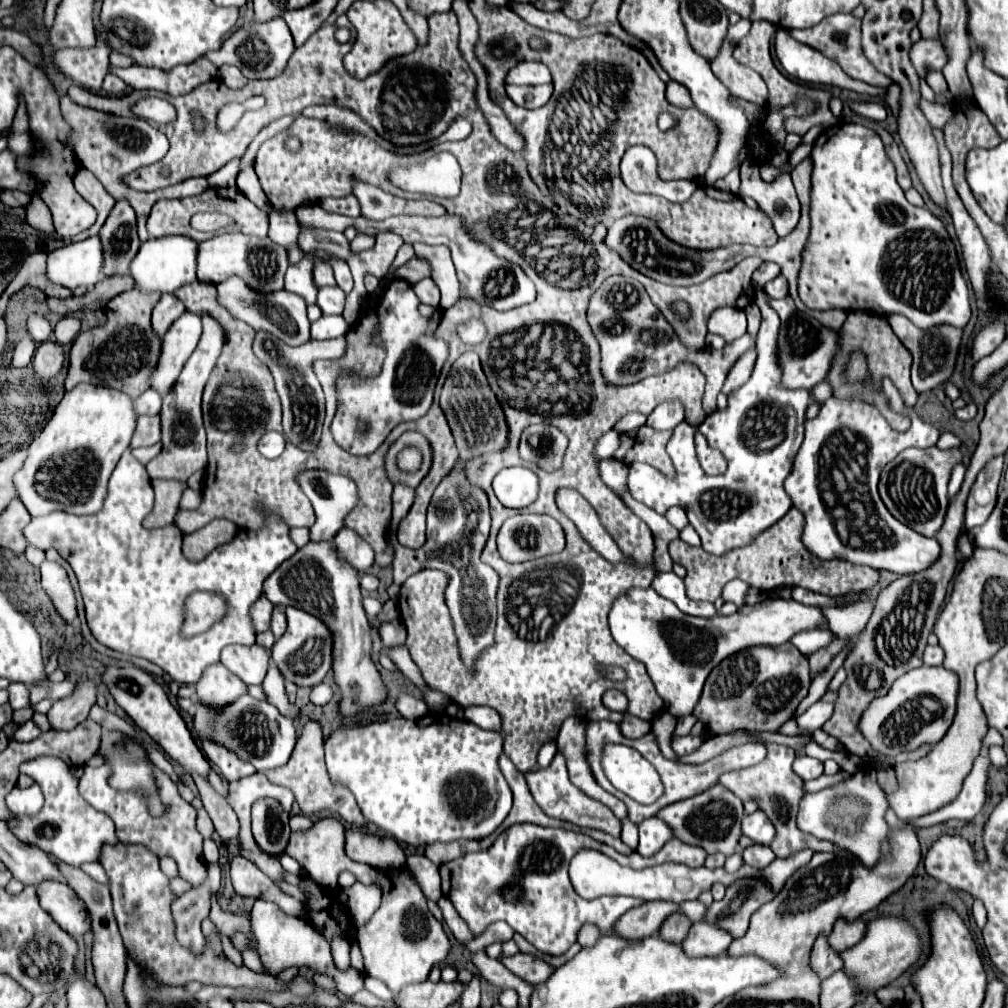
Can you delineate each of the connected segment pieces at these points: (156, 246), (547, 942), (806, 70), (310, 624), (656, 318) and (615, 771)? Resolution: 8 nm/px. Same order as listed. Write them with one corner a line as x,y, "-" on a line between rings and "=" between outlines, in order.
161,236
145,240
131,262
131,276
135,278
137,288
145,292
175,292
181,286
195,282
197,246
199,242
189,236
=
513,824
491,844
491,848
465,854
449,864
443,864
443,892
453,902
455,910
467,922
467,926
475,930
475,934
481,934
481,930
487,930
493,922
503,920
515,932
521,932
521,936
525,936
543,954
561,956
577,940
577,932
585,922
593,922
595,926
599,926
599,930
609,932
627,910
641,904
641,900
627,896
601,896
595,900
583,900
573,890
567,876
569,860
573,858
573,854
577,854
577,850
583,848
601,850
605,856
617,860
621,866
629,866
635,870
665,862
697,868
703,866
707,856
705,850
689,846
677,838
671,838
651,858
645,858
637,852
623,856
613,848
599,844
583,834
543,828
537,824
=
783,28
777,30
777,38
775,38
775,54
781,62
781,66
787,70
787,74
791,74
793,78
799,78
803,82
813,82
813,84
825,84
825,86
837,86
837,88
847,88
847,90
853,90
853,92
861,92
861,94
869,94
877,100
883,102
885,98
885,88
873,88
865,82
859,82
859,80
851,80
843,70
841,66
837,66
837,62
833,62
831,58
827,58
825,54
821,54
819,50
807,46
807,44
801,44
797,40
791,38
791,34
=
289,606
287,608
287,632
275,642
271,658
277,664
277,668
281,670
281,674
285,676
285,680
295,682
297,686
315,686
331,670
333,636
329,632
329,628
325,626
325,622
321,622
319,618
315,618
303,610
=
609,276
603,286
591,296
587,318
593,328
593,334
601,346
601,372
609,384
633,384
647,376
663,374
675,364
687,360
701,368
707,376
703,408
707,414
717,410
717,394
721,392
723,380
731,368
731,362
721,352
697,352
689,350
679,336
675,334
673,326
663,318
661,310
651,302
649,294
643,286
625,276
=
605,744
601,752
601,766
607,780
629,798
651,804
664,792
659,774
633,748
623,744

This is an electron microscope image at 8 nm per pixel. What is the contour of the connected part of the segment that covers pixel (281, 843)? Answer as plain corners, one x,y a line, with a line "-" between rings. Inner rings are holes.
259,798
253,804
253,838
267,854
283,854
289,842
289,812
273,798

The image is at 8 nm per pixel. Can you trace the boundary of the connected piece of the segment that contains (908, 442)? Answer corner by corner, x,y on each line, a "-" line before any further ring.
831,396
817,418
805,422
805,440
785,480
785,490
805,516
803,542
817,558
841,558
895,574
917,574
941,556
939,542
895,520
877,492
879,474
887,462
905,448
931,448
939,440
939,430
927,424
913,406
907,414
911,428
897,432
873,404

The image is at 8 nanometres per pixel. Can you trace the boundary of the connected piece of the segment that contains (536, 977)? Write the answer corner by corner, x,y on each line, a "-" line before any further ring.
519,952
515,956
503,956
501,964
507,970
511,970
513,974
517,974
519,978
523,978
525,982
529,982
531,986
537,986
537,984
545,982
553,972
553,968
547,962
543,962
541,958
523,954
523,952

